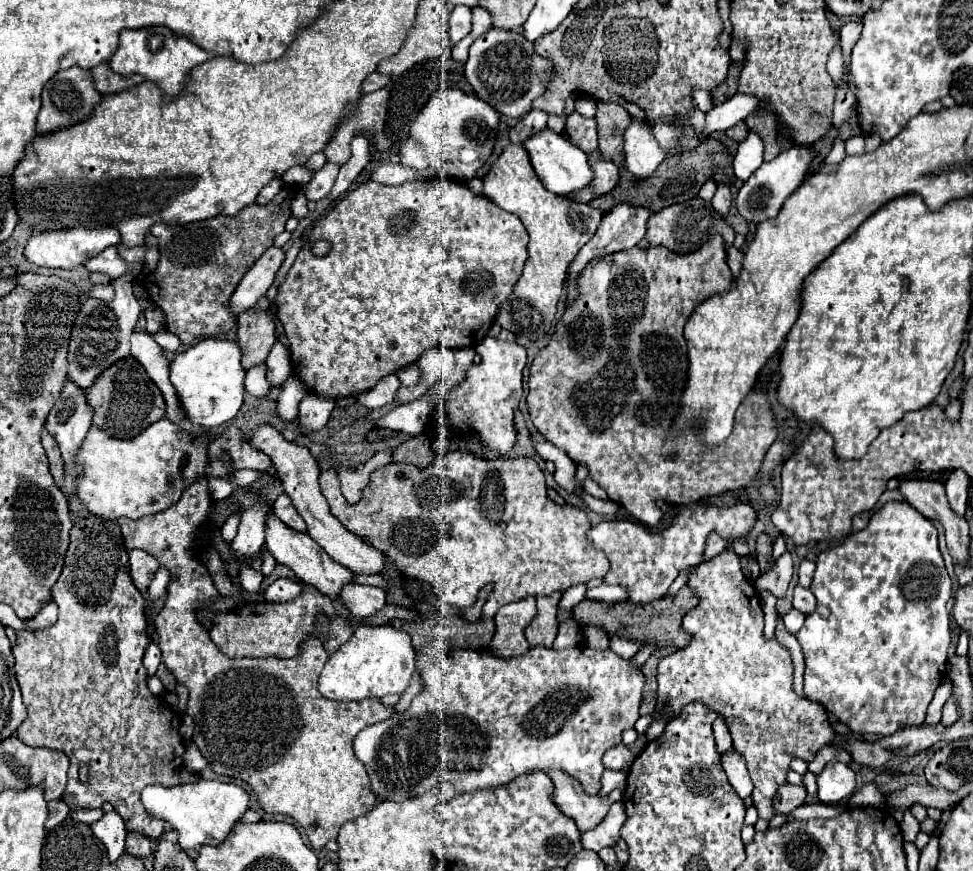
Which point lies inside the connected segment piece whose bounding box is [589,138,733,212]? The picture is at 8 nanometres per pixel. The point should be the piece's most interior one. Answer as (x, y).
(678, 178)

